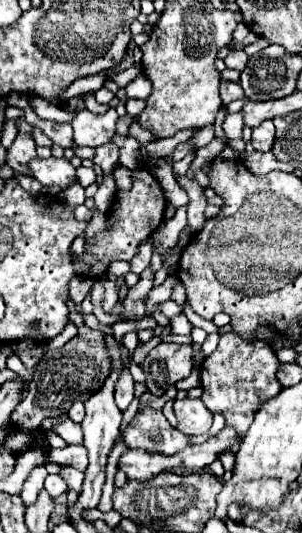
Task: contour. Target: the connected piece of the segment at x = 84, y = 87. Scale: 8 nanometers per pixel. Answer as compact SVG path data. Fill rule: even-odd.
M107 71L107 73L99 73L99 75L95 75L95 77L81 77L79 81L73 81L57 99L55 99L55 105L59 105L59 103L63 103L63 101L67 101L67 99L71 99L71 97L79 97L81 93L95 93L97 89L101 89L103 87L103 81L105 81L105 77L107 75L111 75L113 71Z

